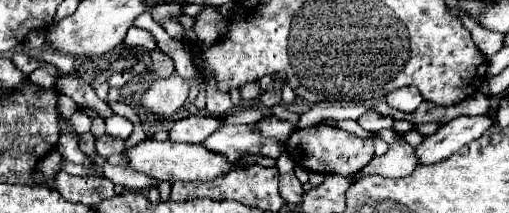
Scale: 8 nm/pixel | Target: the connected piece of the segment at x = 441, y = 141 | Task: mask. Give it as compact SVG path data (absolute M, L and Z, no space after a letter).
M456 117L448 123L442 123L436 133L422 139L422 143L416 147L418 163L422 165L434 165L442 159L448 159L450 153L456 153L470 141L478 139L488 127L492 125L490 117Z

